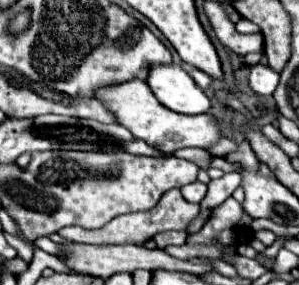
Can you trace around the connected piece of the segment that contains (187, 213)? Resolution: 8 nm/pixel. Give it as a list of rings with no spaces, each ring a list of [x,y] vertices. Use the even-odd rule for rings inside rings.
[[[171,189],[167,191],[161,201],[151,209],[151,211],[143,211],[143,213],[125,213],[119,215],[115,219],[111,219],[105,227],[101,229],[81,229],[81,227],[63,227],[59,231],[61,237],[73,239],[73,241],[81,241],[81,243],[115,243],[115,245],[135,245],[141,241],[151,239],[157,233],[163,231],[171,231],[171,229],[187,229],[187,225],[199,215],[199,205],[189,203],[183,199],[179,189]]]

